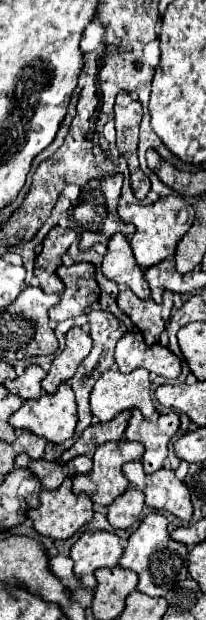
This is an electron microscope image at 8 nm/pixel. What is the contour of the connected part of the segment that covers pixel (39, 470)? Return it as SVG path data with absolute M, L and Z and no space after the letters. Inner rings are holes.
M22 453L22 455L16 457L16 467L26 467L26 469L30 469L32 473L36 473L36 475L40 477L44 489L56 489L56 487L60 487L62 481L66 479L64 467L62 467L60 463L56 463L56 461L46 461L46 459L34 461L34 459L30 459L26 453Z

